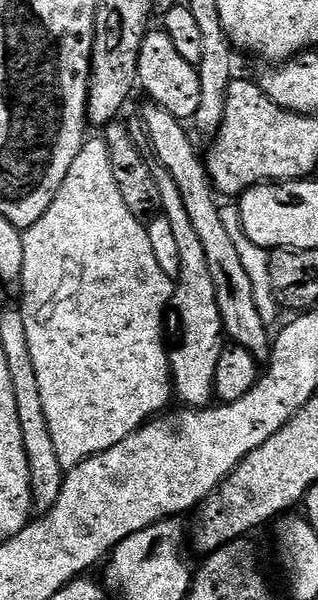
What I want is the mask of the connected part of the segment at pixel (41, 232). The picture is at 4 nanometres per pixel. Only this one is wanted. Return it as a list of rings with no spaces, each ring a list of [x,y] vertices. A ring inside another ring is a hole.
[[[91,137],[84,142],[81,153],[77,153],[77,161],[73,161],[73,165],[69,169],[69,173],[65,177],[65,181],[53,201],[53,205],[49,205],[49,209],[45,209],[45,217],[41,217],[41,221],[37,221],[23,231],[23,240],[25,241],[25,269],[23,270],[23,281],[21,284],[21,291],[24,291],[21,310],[23,320],[25,321],[25,337],[29,337],[29,350],[33,356],[33,366],[35,366],[37,372],[37,385],[41,388],[41,406],[45,408],[45,418],[49,420],[49,433],[53,433],[53,445],[57,448],[57,461],[61,461],[64,469],[70,469],[76,467],[79,463],[84,463],[91,455],[100,455],[102,451],[113,449],[113,445],[125,441],[125,437],[129,437],[134,431],[138,431],[139,428],[152,417],[158,416],[160,412],[162,412],[159,410],[161,410],[167,402],[172,402],[173,384],[171,382],[171,362],[167,360],[169,347],[165,342],[165,335],[163,339],[163,310],[166,312],[171,302],[173,281],[169,277],[165,277],[165,272],[161,269],[161,265],[157,265],[153,248],[151,248],[149,242],[149,233],[147,232],[146,226],[139,223],[137,217],[133,217],[133,213],[129,213],[129,208],[127,208],[125,200],[121,197],[121,189],[117,189],[117,181],[113,177],[113,165],[109,165],[109,149],[105,145],[102,137],[95,137],[95,139]]]

